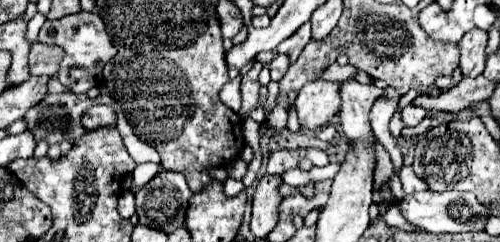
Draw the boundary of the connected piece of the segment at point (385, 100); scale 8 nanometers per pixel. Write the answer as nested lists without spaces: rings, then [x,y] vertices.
[[[386,87],[386,89],[384,89],[384,95],[372,105],[372,111],[370,111],[372,131],[374,131],[374,135],[378,137],[378,141],[388,149],[396,171],[400,171],[400,167],[402,167],[402,153],[400,153],[398,145],[396,145],[396,137],[390,135],[388,121],[390,121],[390,117],[394,115],[394,111],[398,109],[400,97],[402,97],[402,95],[400,95],[398,91],[394,91],[394,87]]]

